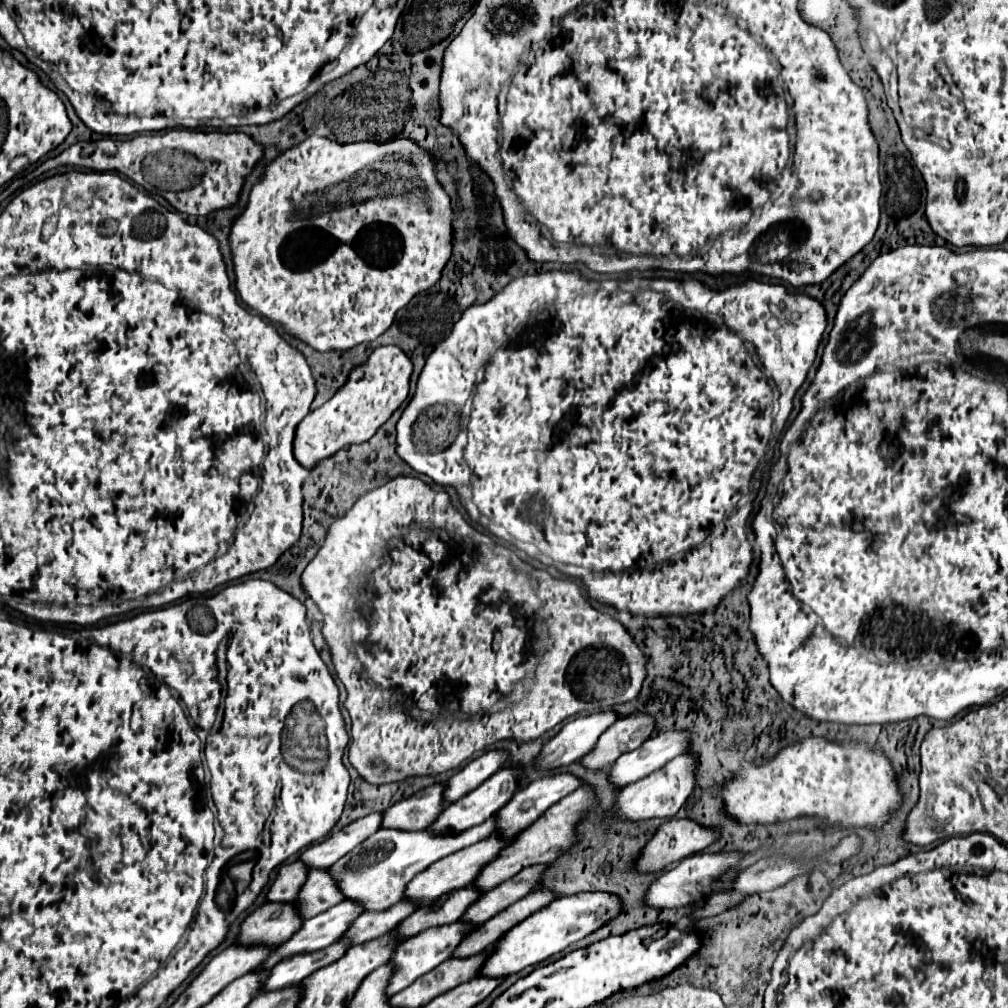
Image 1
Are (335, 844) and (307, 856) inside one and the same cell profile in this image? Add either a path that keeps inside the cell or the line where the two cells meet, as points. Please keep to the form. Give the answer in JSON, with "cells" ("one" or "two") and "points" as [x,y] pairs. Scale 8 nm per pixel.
{"cells":"one","points":[[321,850]]}

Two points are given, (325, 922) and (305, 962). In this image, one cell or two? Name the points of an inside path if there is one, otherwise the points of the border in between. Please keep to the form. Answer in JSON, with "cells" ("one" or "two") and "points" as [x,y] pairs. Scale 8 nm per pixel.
{"cells":"two","points":[[271,969],[280,961],[287,960],[288,957],[293,957],[303,952],[328,948],[328,945],[332,945],[333,942],[343,938]]}

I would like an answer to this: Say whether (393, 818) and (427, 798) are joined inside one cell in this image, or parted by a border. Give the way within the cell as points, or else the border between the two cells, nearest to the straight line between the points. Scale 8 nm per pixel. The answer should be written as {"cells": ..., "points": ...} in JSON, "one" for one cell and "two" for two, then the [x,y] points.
{"cells":"one","points":[[393,817]]}

